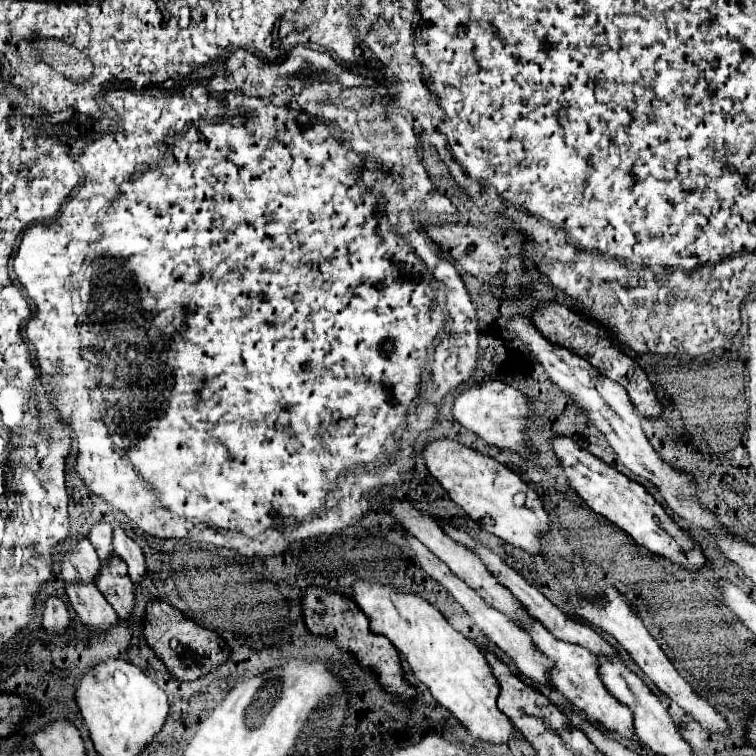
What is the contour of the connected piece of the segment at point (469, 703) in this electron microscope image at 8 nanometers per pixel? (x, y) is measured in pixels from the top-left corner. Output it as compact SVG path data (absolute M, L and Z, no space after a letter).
M357 581L353 589L355 603L367 615L371 631L389 637L393 647L405 655L415 677L429 687L435 701L449 709L475 739L507 745L517 737L517 729L497 707L501 687L485 655L473 641L455 631L431 603L413 593L397 593L391 587L367 581Z

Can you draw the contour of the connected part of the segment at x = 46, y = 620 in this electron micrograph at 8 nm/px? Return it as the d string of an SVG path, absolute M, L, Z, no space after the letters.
M49 597L43 613L43 627L51 635L61 635L69 627L69 613L59 597Z

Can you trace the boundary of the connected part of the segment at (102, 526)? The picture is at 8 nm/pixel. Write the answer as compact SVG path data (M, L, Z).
M97 523L93 527L93 533L89 535L89 541L91 545L95 547L97 555L99 555L99 561L107 561L111 555L113 555L113 527L107 525L107 523Z

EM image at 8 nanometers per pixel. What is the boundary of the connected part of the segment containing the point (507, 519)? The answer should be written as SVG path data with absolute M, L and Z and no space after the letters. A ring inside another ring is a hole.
M441 439L433 441L425 449L425 463L431 475L443 485L443 489L449 493L449 497L465 509L465 513L473 521L481 521L485 517L495 519L495 527L489 527L489 533L497 535L505 543L511 543L531 555L541 555L541 539L551 529L551 519L543 509L543 503L539 495L527 487L527 483L521 481L517 473L495 461L493 457L487 457L479 451L473 451L459 441ZM525 493L525 505L515 505L515 495Z

